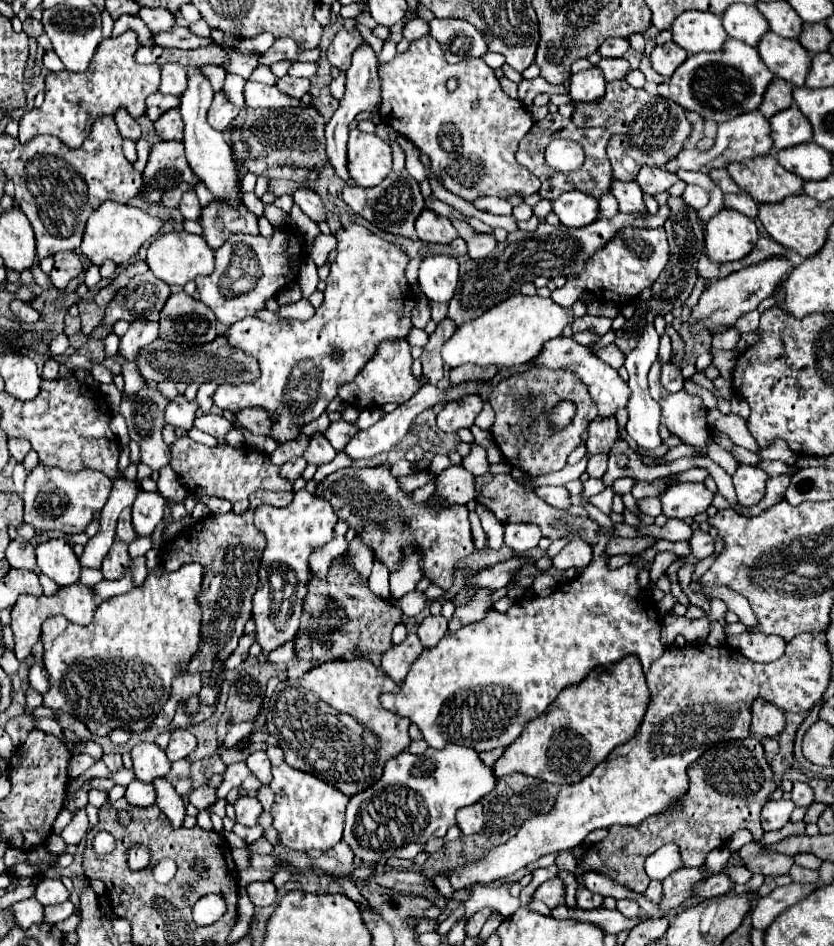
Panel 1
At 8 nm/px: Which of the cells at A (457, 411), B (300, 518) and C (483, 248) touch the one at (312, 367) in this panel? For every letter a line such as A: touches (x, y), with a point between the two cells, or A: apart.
A: apart
B: apart
C: apart

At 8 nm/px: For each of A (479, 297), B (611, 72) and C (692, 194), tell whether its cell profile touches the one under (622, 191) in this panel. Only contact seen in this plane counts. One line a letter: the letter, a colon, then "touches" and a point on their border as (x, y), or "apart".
A: touches (632, 211)
B: apart
C: apart

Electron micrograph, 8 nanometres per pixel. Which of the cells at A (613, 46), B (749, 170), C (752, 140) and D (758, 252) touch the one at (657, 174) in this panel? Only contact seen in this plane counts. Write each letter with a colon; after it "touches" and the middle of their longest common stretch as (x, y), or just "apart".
A: apart
B: apart
C: touches (669, 170)
D: apart

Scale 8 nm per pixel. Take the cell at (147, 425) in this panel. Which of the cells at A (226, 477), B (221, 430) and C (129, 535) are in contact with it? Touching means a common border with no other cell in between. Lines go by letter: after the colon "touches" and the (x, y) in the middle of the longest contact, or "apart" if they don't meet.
A: touches (169, 454)
B: apart
C: apart

